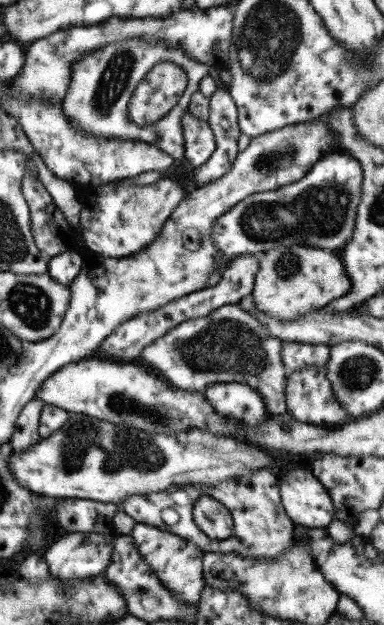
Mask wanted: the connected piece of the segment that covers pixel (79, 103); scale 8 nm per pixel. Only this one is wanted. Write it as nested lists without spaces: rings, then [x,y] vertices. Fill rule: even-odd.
[[[128,37],[128,39],[108,43],[96,51],[90,51],[82,59],[74,61],[70,73],[70,88],[62,103],[64,115],[76,131],[88,133],[104,139],[122,139],[123,141],[142,141],[156,145],[175,159],[184,158],[185,142],[183,131],[184,114],[189,112],[190,99],[200,90],[200,82],[209,76],[211,66],[205,61],[192,59],[184,49],[168,45],[164,41]],[[172,61],[176,68],[184,69],[187,87],[175,106],[175,112],[148,126],[139,126],[131,122],[128,116],[128,104],[138,83],[145,78],[156,63]]]

